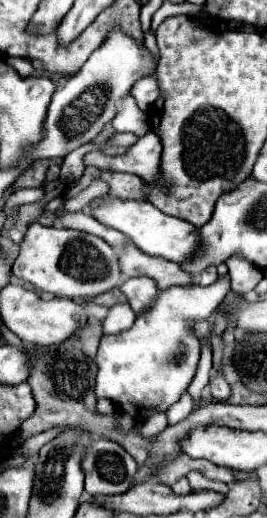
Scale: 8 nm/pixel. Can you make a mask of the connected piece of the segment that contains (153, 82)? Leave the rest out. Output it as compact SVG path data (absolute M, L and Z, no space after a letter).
M153 71L149 77L143 77L139 79L133 89L131 89L131 95L135 97L137 105L141 111L147 111L153 101L159 97L159 83L157 83L157 73Z

